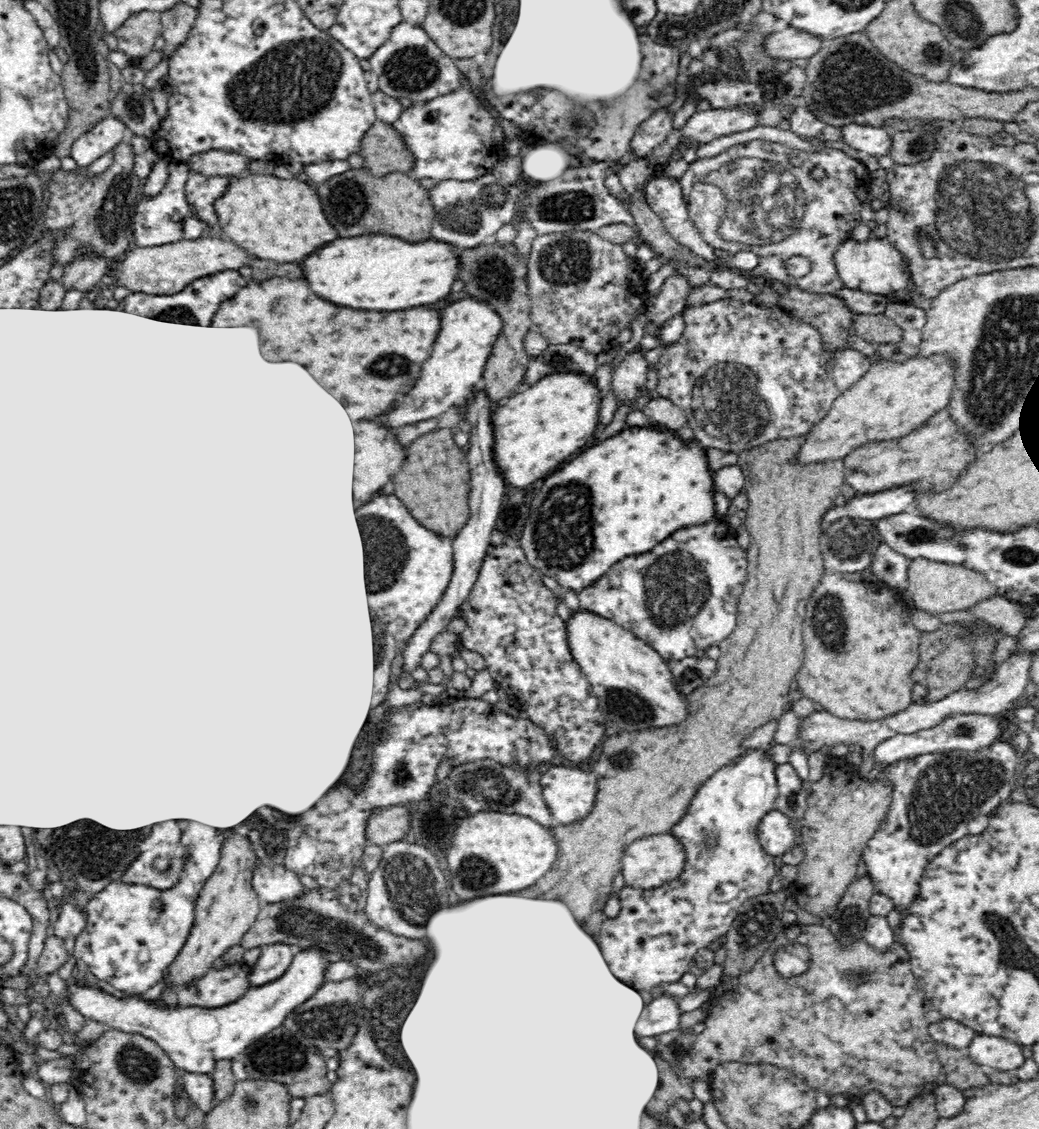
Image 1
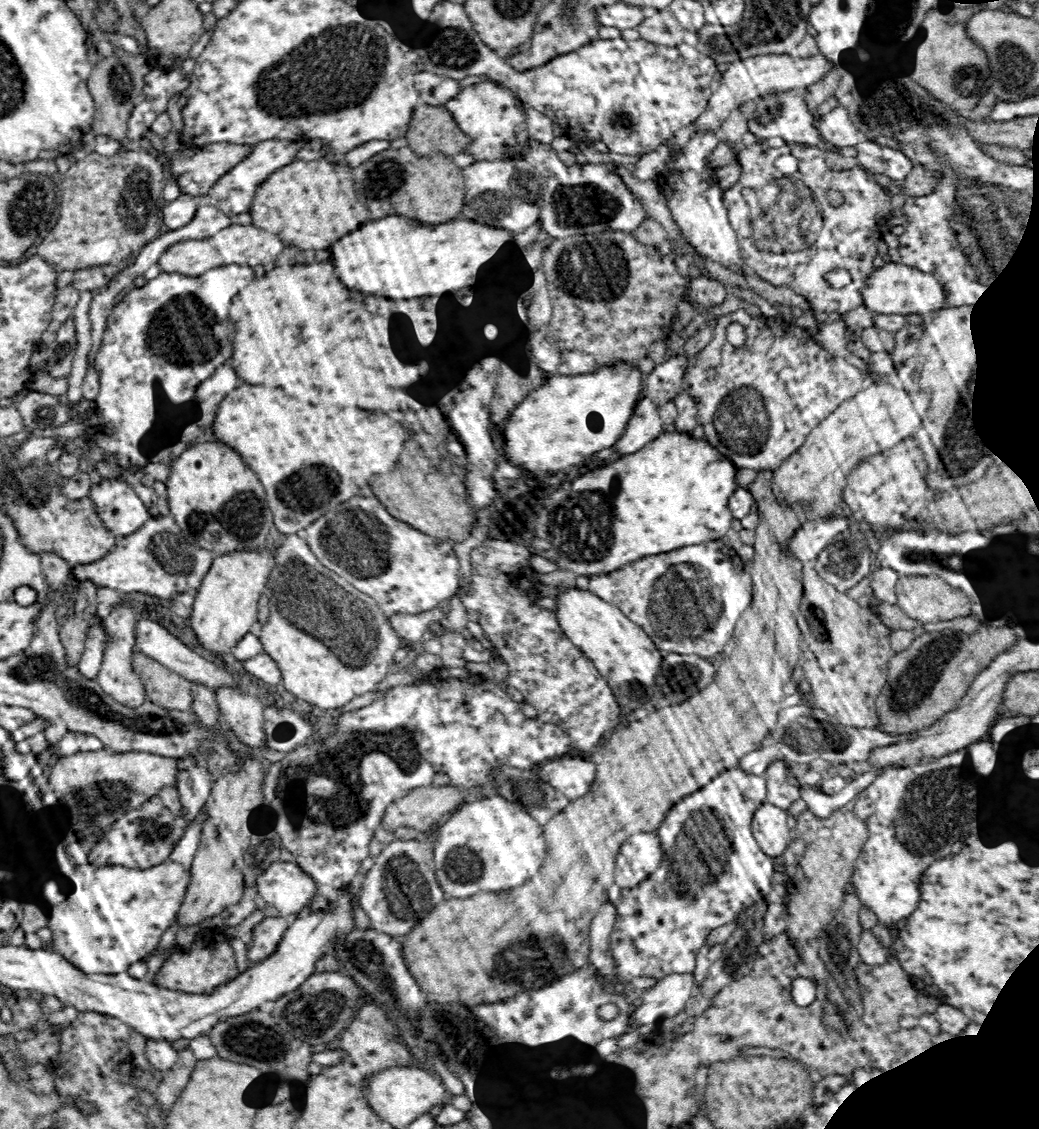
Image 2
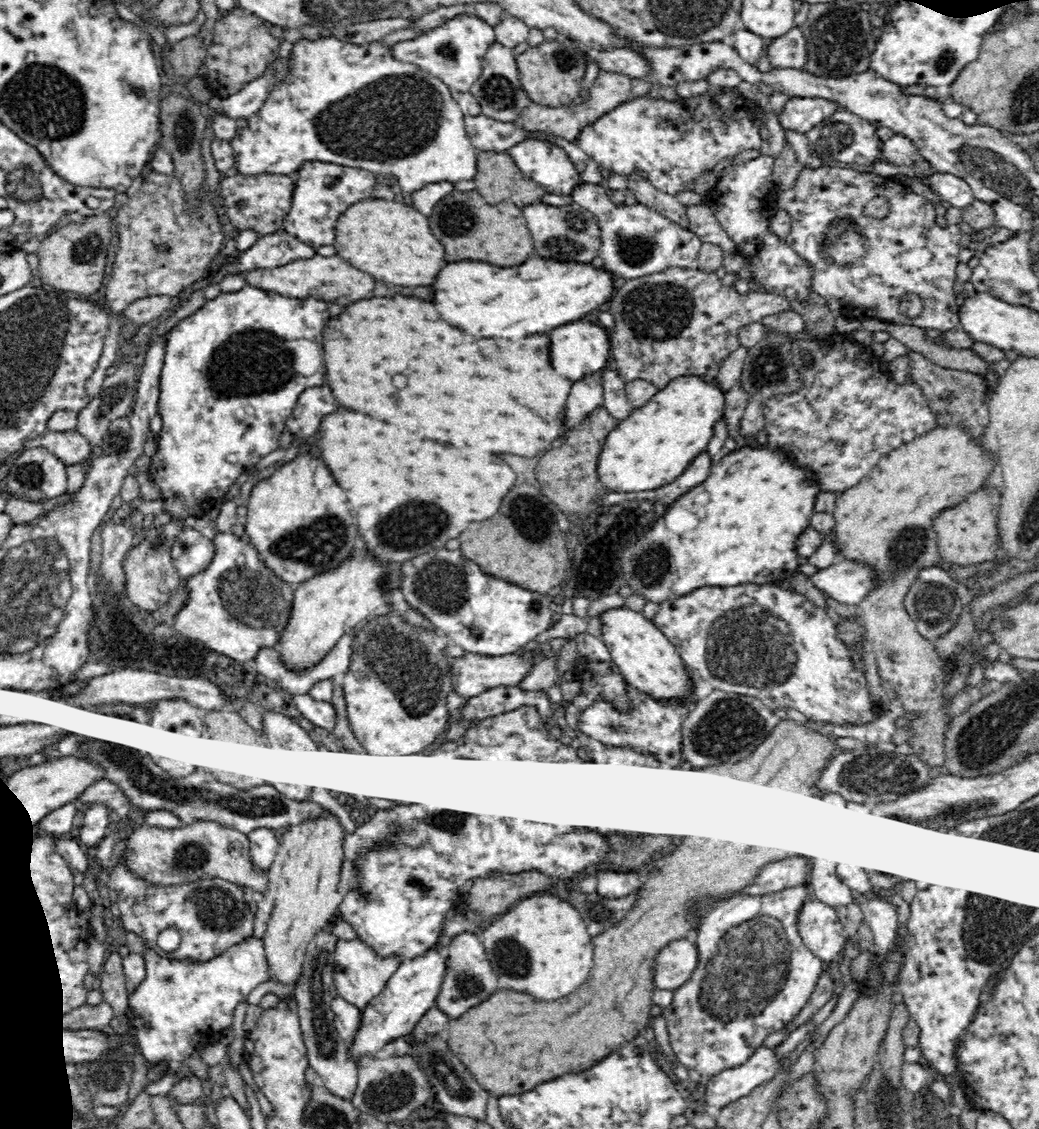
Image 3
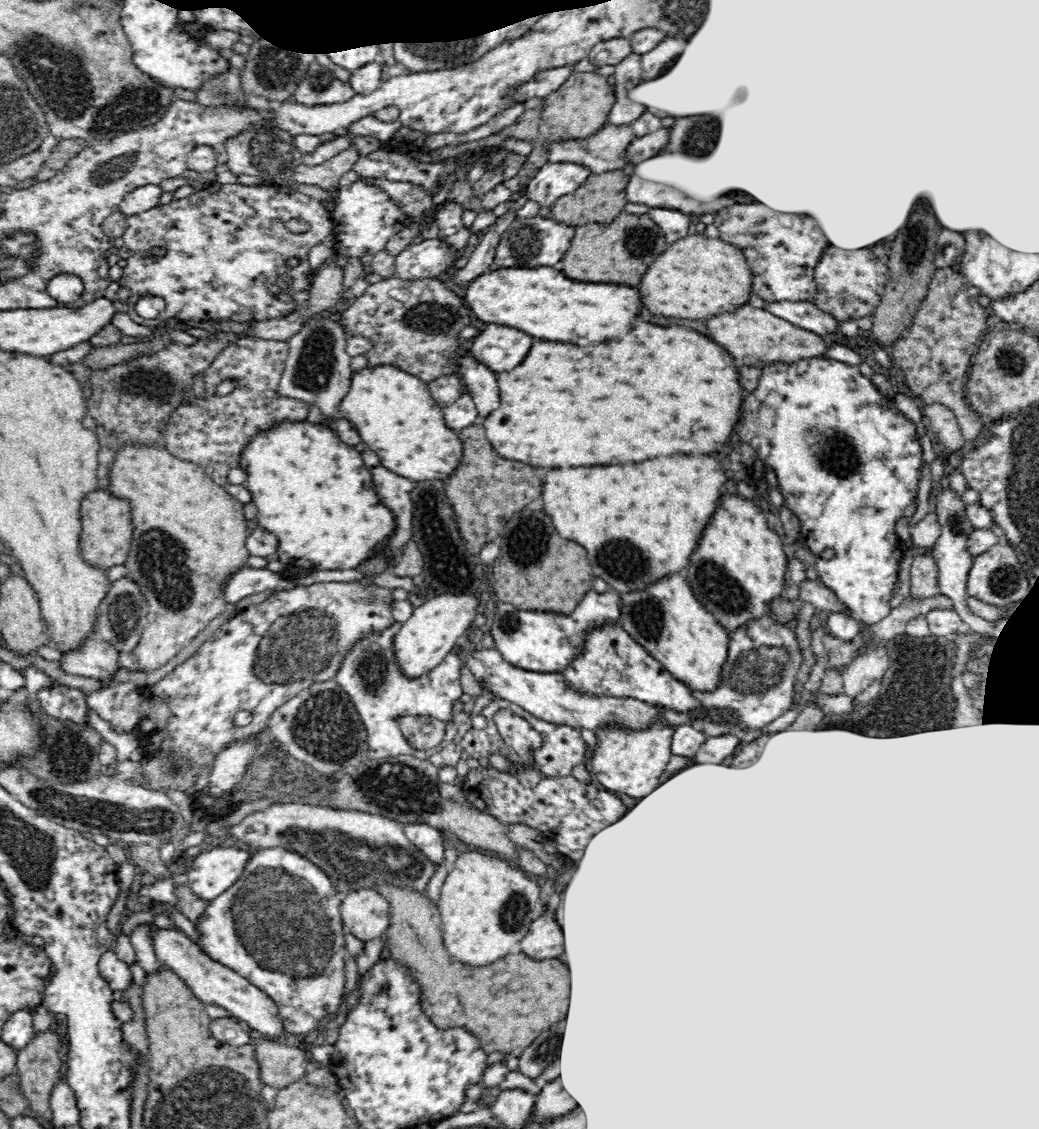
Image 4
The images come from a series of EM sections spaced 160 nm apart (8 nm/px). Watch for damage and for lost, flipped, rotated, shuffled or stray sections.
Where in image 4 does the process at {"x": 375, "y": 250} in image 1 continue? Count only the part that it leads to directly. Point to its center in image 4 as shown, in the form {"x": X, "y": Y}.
{"x": 538, "y": 300}

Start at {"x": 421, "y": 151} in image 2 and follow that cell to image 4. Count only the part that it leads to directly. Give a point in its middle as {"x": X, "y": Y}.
{"x": 599, "y": 198}

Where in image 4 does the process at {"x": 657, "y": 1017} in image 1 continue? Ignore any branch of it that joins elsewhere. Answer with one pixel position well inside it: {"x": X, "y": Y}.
{"x": 213, "y": 984}

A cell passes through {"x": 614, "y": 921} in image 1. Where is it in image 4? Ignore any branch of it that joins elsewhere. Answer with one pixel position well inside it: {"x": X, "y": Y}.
{"x": 279, "y": 926}

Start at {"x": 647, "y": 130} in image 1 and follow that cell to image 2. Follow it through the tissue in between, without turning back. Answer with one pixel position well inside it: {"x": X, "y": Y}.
{"x": 753, "y": 78}

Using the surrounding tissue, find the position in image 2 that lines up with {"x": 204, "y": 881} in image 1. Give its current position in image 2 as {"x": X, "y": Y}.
{"x": 187, "y": 859}

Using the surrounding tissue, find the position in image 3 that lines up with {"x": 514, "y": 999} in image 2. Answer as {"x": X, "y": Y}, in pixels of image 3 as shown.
{"x": 569, "y": 1085}

